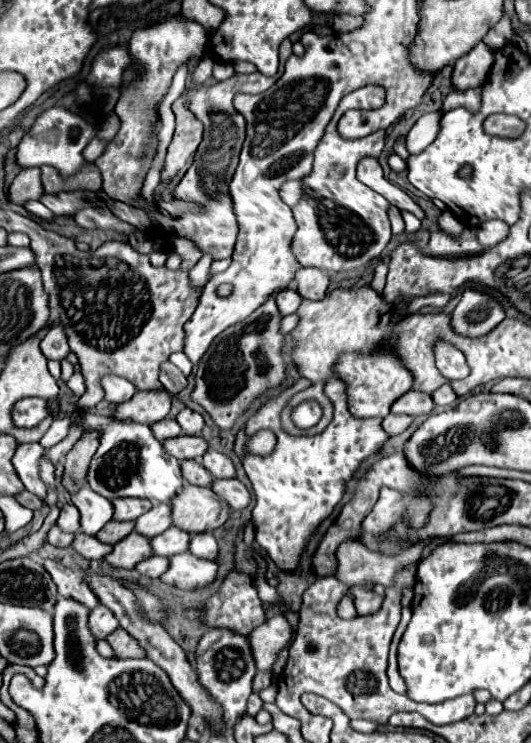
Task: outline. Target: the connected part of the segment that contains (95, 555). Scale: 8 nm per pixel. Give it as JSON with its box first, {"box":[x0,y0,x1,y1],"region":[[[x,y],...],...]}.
{"box":[73,533,113,559],"region":[[[77,533],[75,535],[75,541],[73,541],[73,549],[77,553],[81,553],[85,559],[103,559],[105,555],[109,555],[113,551],[111,545],[107,543],[101,543],[99,539],[91,537],[91,535],[85,535],[85,533]]]}

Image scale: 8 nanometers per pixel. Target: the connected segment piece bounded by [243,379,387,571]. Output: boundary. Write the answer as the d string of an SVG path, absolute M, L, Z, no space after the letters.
M299 379L293 387L283 391L277 399L267 401L255 415L249 417L245 433L255 435L261 429L271 429L277 435L277 445L271 455L245 455L243 467L253 483L255 507L253 507L253 527L255 541L279 567L291 571L299 563L299 555L315 531L315 527L333 511L345 493L345 483L351 479L359 463L387 441L387 433L381 429L381 419L355 419L347 409L345 383L331 379L325 383L325 395L329 395L335 415L327 429L313 437L293 437L281 429L279 415L289 399L307 389L311 383Z

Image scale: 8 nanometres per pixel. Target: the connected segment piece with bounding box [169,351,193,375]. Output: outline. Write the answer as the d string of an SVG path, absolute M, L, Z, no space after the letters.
M179 351L179 353L173 353L173 355L169 357L169 361L171 361L175 367L179 367L185 375L191 373L191 367L193 367L193 365L191 365L191 361L189 361L181 351Z

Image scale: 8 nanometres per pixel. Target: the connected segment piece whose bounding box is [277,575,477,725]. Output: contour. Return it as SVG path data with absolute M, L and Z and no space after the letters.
M335 575L317 577L315 583L303 593L299 609L297 635L289 647L289 659L283 673L277 679L277 707L303 723L303 705L299 697L303 693L321 695L343 709L349 719L369 719L379 725L387 725L389 717L397 711L417 711L435 725L447 725L461 721L475 711L475 697L461 695L443 703L417 703L405 695L395 693L387 683L387 653L391 637L401 619L401 591L399 587L385 589L385 601L379 611L367 617L355 617L345 621L337 615L337 603L347 591L339 591Z

